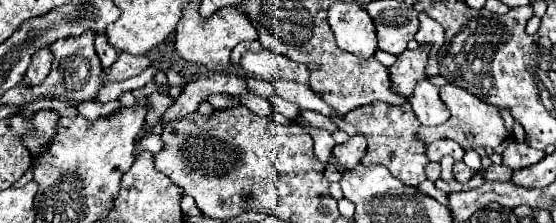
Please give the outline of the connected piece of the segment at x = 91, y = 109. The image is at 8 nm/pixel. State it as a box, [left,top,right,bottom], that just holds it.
[76,99,120,121]

